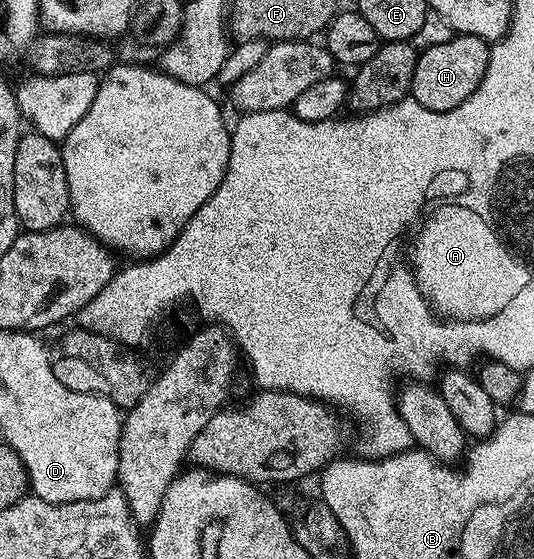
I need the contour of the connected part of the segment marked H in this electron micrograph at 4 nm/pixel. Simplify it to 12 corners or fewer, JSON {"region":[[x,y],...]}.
{"region":[[461,34],[418,53],[410,96],[433,112],[480,86],[491,45]]}

